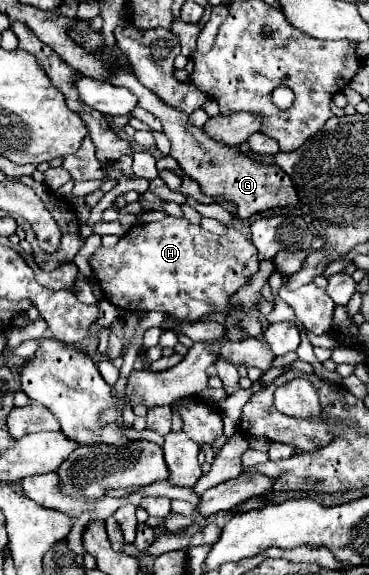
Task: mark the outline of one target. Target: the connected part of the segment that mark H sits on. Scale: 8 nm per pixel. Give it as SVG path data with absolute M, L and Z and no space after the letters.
M165 216L161 222L131 226L115 248L99 248L89 264L113 306L125 312L159 310L177 320L201 320L211 312L227 312L229 296L259 268L259 258L257 248L239 228L229 226L219 240L211 240L185 216Z

